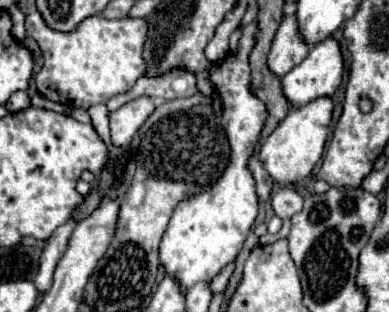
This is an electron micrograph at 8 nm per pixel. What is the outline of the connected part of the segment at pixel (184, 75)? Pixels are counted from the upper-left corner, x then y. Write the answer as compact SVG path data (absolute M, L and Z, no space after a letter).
M183 67L169 69L163 75L141 75L127 95L119 95L115 99L107 102L107 108L110 112L116 111L127 103L127 99L135 99L139 95L151 95L153 99L177 99L177 97L191 97L197 93L197 79L195 73Z

